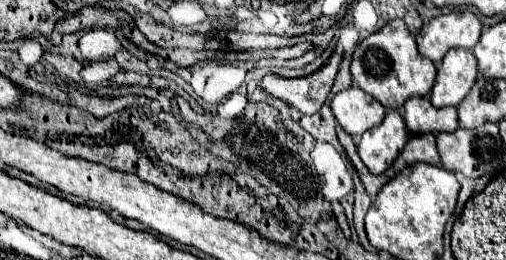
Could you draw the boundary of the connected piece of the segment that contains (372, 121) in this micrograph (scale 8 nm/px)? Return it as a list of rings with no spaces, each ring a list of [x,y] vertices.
[[[355,85],[337,93],[331,101],[331,109],[349,135],[363,135],[377,127],[385,117],[385,107]]]

